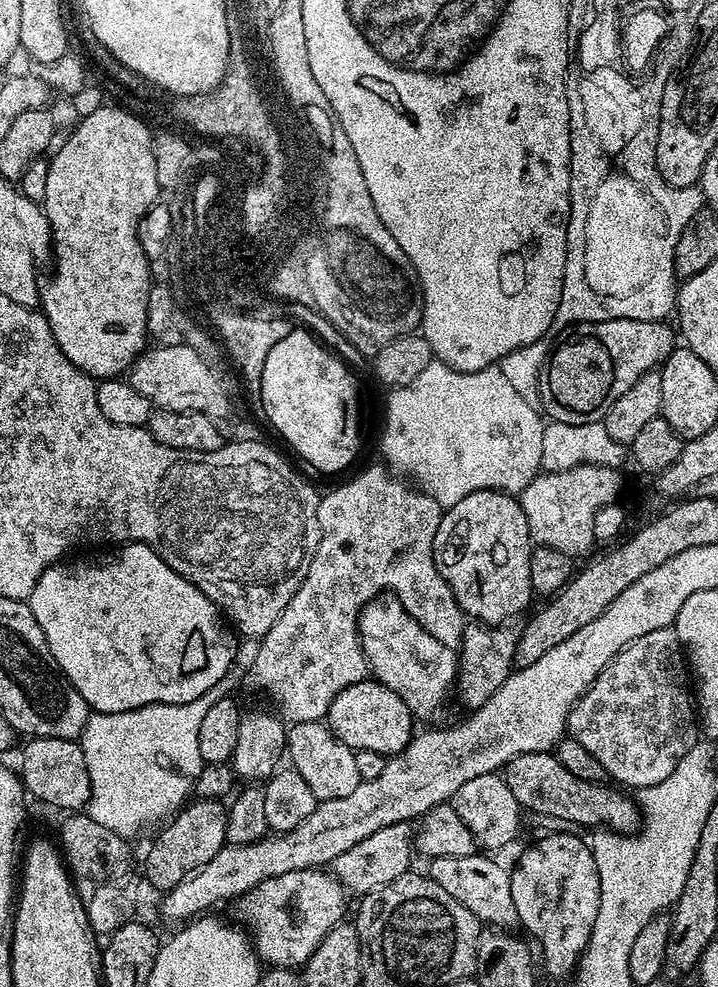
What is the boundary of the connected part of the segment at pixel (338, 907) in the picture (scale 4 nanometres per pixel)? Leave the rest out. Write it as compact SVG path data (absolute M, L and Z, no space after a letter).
M303 868L290 874L278 874L278 878L266 878L260 881L258 886L239 896L234 907L237 918L241 920L239 923L247 929L254 941L257 957L265 965L296 970L307 964L315 952L320 951L327 941L324 939L327 938L328 931L343 918L344 896L346 897L346 890L337 882L335 876L324 870Z

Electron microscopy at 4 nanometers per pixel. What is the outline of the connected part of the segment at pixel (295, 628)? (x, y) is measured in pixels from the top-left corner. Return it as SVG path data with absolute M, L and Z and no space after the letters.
M387 467L368 468L365 472L357 474L353 480L348 480L345 484L337 486L333 492L323 493L320 496L320 505L318 506L318 526L320 527L320 541L318 542L318 550L314 554L314 562L310 562L310 570L306 574L306 578L302 582L302 586L298 586L298 590L294 594L294 598L290 602L290 606L286 606L286 610L282 610L282 614L278 618L278 622L274 622L274 626L270 626L270 630L259 641L260 649L256 652L256 665L252 668L252 684L256 688L261 688L270 699L276 703L275 711L289 725L301 724L302 722L314 722L315 720L323 721L328 715L330 706L334 702L334 698L338 698L338 694L342 694L342 690L346 690L346 686L362 682L370 672L368 659L364 656L364 651L360 645L360 612L364 609L369 601L377 599L381 594L391 594L395 599L401 600L406 611L416 619L421 626L427 630L434 638L438 638L438 642L442 642L453 650L459 649L460 639L464 636L466 627L466 617L464 611L458 606L458 602L452 593L452 587L442 578L442 574L438 574L438 570L434 566L434 550L432 543L434 542L434 534L438 530L438 522L442 515L442 508L427 493L420 490L419 487L413 486L411 483L405 482L403 479L397 478Z

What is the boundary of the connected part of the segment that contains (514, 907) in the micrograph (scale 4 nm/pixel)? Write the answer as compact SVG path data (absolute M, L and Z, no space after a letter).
M491 855L434 856L427 861L428 868L426 868L426 874L431 880L438 882L438 886L442 886L442 890L446 890L446 894L458 898L462 902L462 906L466 906L466 910L470 910L470 914L474 914L476 919L485 925L491 926L496 930L515 929L520 924L520 914L517 897L512 894L512 878L509 869L507 867L504 869L498 861L491 860L488 856Z

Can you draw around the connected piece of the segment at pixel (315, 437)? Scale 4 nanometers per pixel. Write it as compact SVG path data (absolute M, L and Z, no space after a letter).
M294 330L287 334L276 346L270 350L266 357L266 364L262 371L261 380L261 402L263 404L262 412L268 415L270 423L276 427L276 432L309 464L312 468L317 468L320 472L340 472L356 456L356 447L360 444L360 400L356 397L356 384L352 381L349 365L341 360L335 352L329 350L321 341L317 340L311 332L307 330Z

